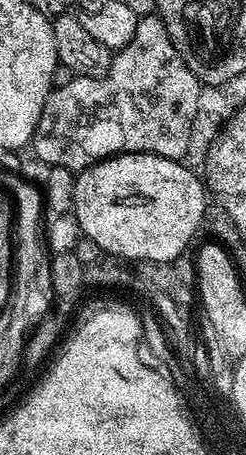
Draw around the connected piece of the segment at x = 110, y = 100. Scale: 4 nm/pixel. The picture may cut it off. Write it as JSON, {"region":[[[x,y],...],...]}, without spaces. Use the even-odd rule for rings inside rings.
{"region":[[[160,16],[141,17],[136,22],[134,39],[113,56],[103,77],[73,76],[66,87],[53,88],[40,117],[52,117],[54,141],[60,141],[60,157],[68,163],[68,171],[88,169],[117,153],[153,153],[177,161],[188,156],[190,131],[198,111],[201,88],[202,82],[190,67],[186,67]]]}

